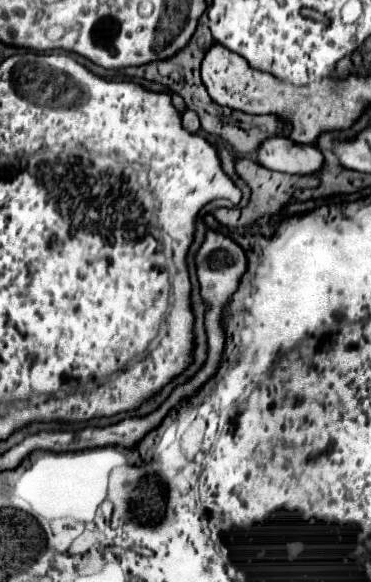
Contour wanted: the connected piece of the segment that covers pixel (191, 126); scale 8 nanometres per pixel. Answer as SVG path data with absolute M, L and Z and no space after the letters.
M195 112L183 114L183 116L181 116L181 124L185 126L185 130L187 130L187 132L193 132L193 134L195 134L195 132L199 132L199 128L201 128L201 126L199 126L199 118L197 118L197 114L195 114Z

